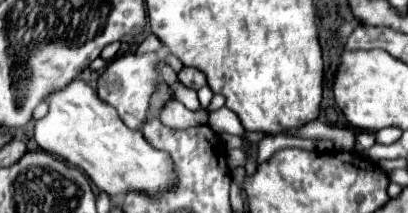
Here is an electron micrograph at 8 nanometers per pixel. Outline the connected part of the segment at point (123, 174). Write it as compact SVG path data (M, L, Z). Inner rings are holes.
M82 79L70 81L66 87L50 93L46 99L48 113L34 123L36 143L82 169L98 189L112 197L122 197L126 191L138 189L146 193L162 193L174 185L172 159L146 143L140 131L130 131L114 107L98 97L98 93Z

